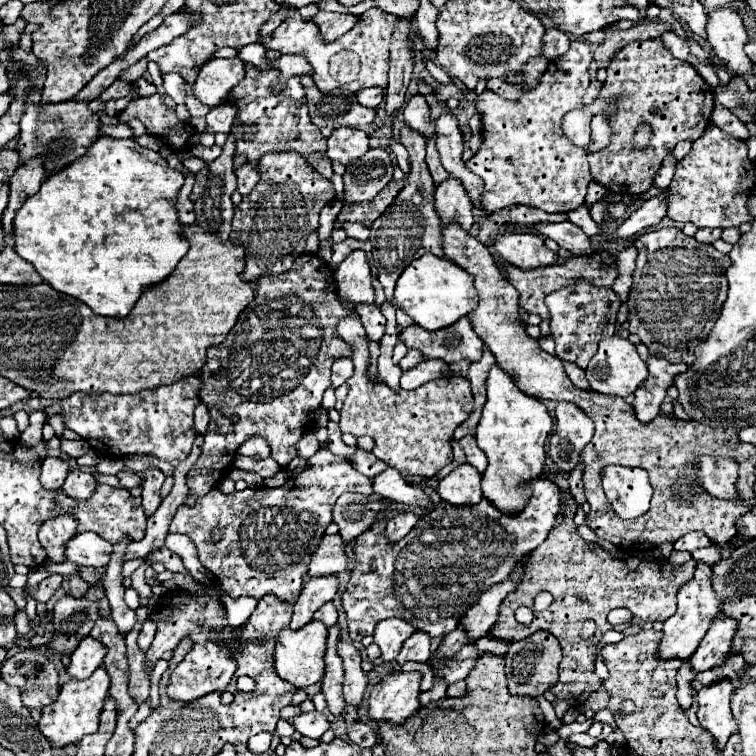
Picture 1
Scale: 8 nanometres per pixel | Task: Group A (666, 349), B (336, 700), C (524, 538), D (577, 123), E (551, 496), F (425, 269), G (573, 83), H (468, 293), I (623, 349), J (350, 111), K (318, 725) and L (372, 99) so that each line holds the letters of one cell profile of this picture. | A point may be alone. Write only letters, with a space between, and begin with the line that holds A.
A
B
C E
D
F H
G
I
J
K
L

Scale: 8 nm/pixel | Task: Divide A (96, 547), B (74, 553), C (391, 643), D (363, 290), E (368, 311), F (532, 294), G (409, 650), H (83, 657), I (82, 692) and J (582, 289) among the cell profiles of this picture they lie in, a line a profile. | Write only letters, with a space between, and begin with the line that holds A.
A B
C
D
E
F
G
H
I
J

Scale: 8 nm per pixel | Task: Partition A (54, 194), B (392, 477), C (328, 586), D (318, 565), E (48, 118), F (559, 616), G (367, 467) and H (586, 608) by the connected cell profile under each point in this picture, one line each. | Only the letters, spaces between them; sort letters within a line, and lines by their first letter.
A
B
C
D
E
F H
G

